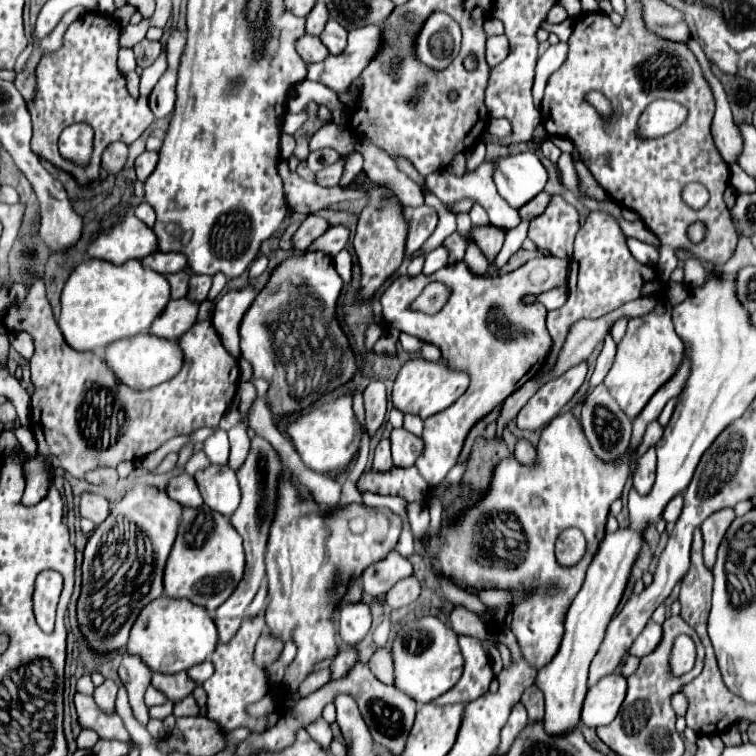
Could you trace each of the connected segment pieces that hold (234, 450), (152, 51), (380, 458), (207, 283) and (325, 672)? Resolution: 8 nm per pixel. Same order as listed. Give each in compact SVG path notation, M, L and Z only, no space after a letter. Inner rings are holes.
M241 416L241 422L229 430L229 442L231 442L231 456L229 466L237 472L241 468L241 462L245 462L245 454L249 454L249 416Z
M141 40L139 44L133 46L133 52L135 52L135 58L137 58L137 66L139 68L147 68L161 54L161 44L159 42L151 42L151 40Z
M383 438L375 450L375 458L373 458L373 470L377 472L385 472L391 470L393 462L391 462L391 450L389 450L389 440Z
M191 276L187 298L193 300L193 302L203 302L207 298L207 294L209 294L209 288L211 288L211 278L207 278L207 276Z
M325 664L321 670L313 670L298 688L300 698L315 692L325 684L329 683L329 680L331 680L331 678L329 678L329 666L327 666L327 664Z

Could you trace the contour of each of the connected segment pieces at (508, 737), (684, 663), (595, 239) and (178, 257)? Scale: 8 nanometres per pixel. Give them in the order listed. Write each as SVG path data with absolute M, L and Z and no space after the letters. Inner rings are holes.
M517 702L509 714L507 724L501 730L501 744L499 744L499 754L505 754L509 750L509 746L513 744L513 738L525 728L527 724L527 710L521 702Z
M677 636L669 656L669 670L673 676L683 676L695 664L695 644L689 636Z
M591 212L587 216L587 222L581 226L581 230L577 232L577 238L575 238L575 252L571 256L569 278L567 278L569 298L563 308L549 312L549 316L547 316L547 328L553 338L553 350L541 372L551 370L555 356L559 354L563 340L567 338L567 332L575 320L597 318L597 316L617 310L619 306L627 304L627 300L641 298L645 294L645 290L643 290L645 282L651 282L651 294L657 294L659 290L663 290L663 286L657 282L657 272L647 268L645 264L637 262L633 258L633 254L629 252L625 234L623 234L619 222L615 220L615 216L611 216L607 212Z
M153 252L141 260L141 264L159 274L181 272L187 266L187 258L181 252Z

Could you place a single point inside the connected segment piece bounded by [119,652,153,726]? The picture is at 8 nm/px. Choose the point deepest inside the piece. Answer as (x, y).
(135, 676)

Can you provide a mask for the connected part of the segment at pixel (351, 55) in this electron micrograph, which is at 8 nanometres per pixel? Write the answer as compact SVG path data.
M363 26L349 32L349 42L343 54L329 54L323 62L307 64L307 80L321 82L337 94L345 92L351 82L361 74L371 58L375 58L381 44L379 26Z

